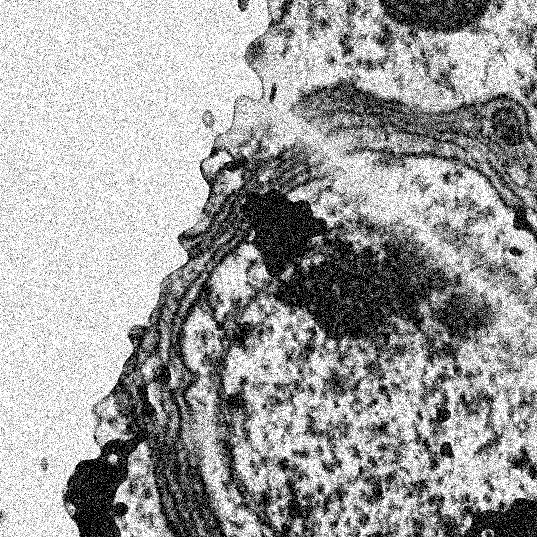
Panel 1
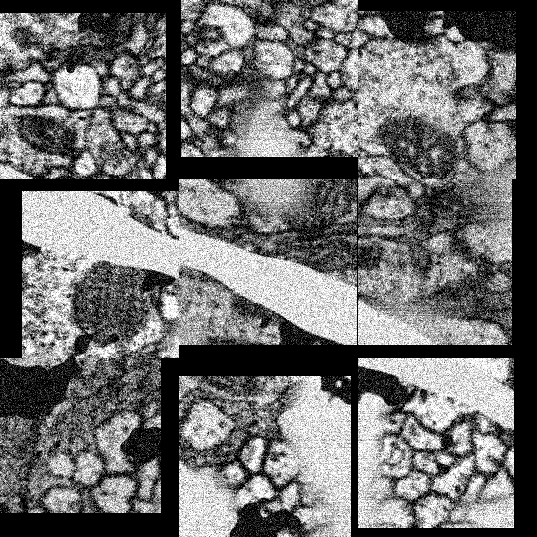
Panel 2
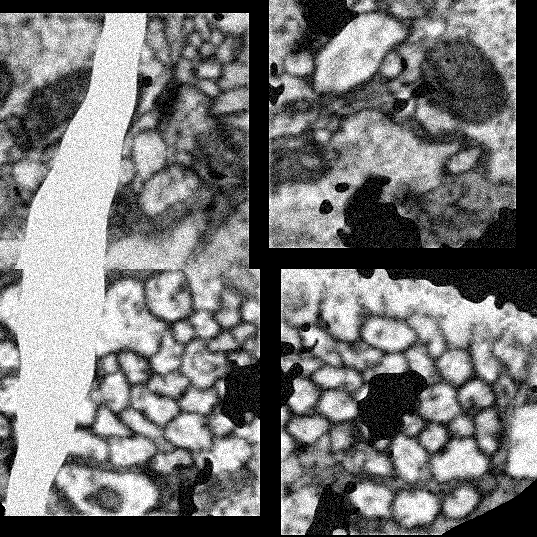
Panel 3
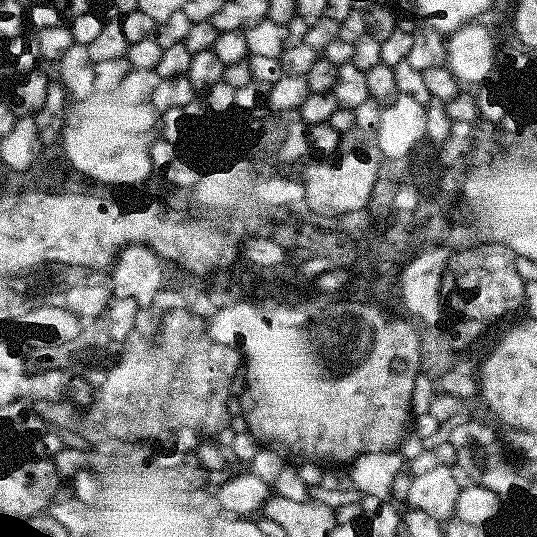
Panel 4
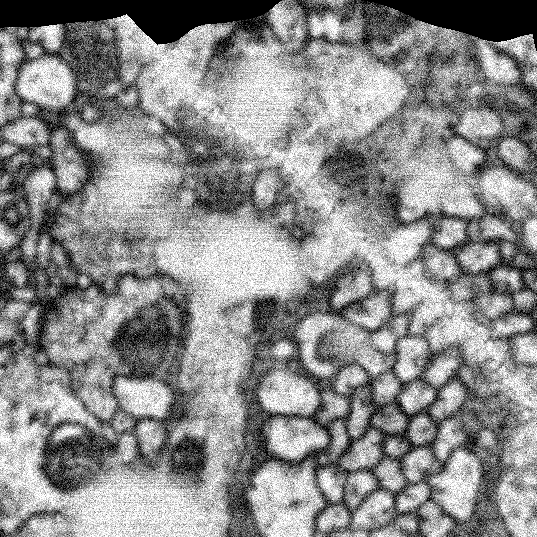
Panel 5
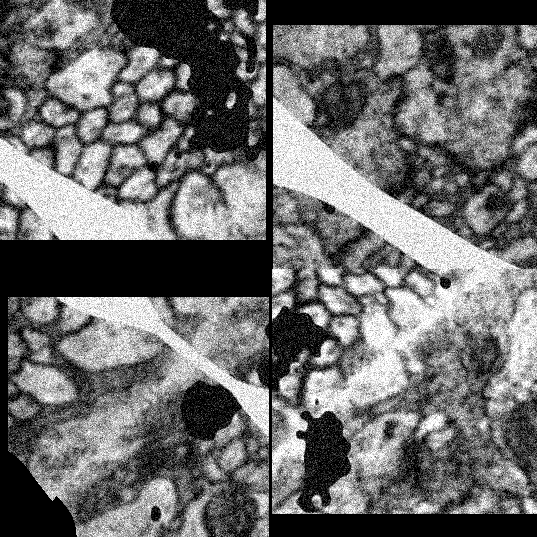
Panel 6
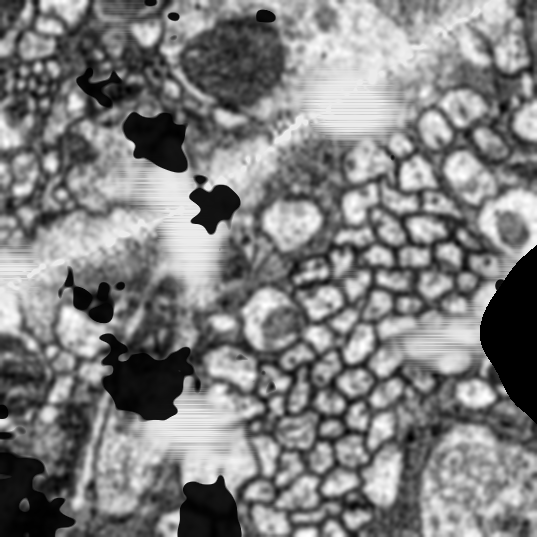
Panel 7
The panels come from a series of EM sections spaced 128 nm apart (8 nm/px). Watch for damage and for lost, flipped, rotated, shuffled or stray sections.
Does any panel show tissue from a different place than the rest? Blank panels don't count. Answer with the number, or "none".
1

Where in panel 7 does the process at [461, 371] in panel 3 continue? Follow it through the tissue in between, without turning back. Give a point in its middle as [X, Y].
[414, 258]

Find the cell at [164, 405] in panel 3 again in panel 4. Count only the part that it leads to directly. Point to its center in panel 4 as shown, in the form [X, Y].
[107, 74]

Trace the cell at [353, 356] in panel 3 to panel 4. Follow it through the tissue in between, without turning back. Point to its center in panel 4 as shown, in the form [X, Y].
[288, 94]

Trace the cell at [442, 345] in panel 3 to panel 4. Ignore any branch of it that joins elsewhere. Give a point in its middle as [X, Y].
[348, 87]

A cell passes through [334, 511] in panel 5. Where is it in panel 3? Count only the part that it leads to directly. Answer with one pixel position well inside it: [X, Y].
[136, 369]

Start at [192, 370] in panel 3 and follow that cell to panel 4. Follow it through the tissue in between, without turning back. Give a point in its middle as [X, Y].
[171, 92]

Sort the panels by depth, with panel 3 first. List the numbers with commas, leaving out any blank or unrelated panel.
3, 2, 7, 5, 6, 4

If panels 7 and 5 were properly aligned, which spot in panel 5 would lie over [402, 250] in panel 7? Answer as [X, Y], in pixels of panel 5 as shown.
[447, 276]

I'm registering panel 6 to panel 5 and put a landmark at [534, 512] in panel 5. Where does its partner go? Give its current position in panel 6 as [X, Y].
[39, 28]

